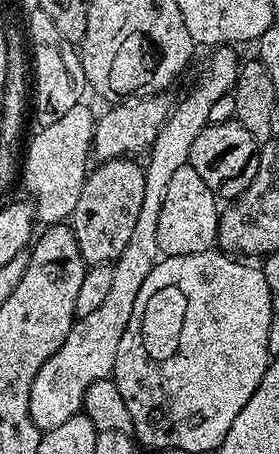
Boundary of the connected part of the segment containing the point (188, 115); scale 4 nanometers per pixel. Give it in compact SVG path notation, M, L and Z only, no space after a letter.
M219 45L209 50L210 58L198 77L198 82L182 97L182 102L175 104L170 110L170 116L160 127L156 139L150 144L148 156L144 161L144 201L141 204L140 215L137 216L136 227L128 238L128 245L113 262L112 284L108 286L108 296L104 304L92 315L77 318L74 326L68 331L68 339L40 367L36 379L32 379L32 389L28 395L28 411L32 423L43 431L52 427L60 427L72 415L83 412L82 401L86 397L88 387L97 381L105 381L114 372L116 363L116 347L120 347L120 338L124 335L124 327L128 327L128 319L132 319L132 307L136 304L136 295L148 279L148 271L158 264L160 254L156 243L156 223L160 219L160 203L164 201L164 191L172 174L180 171L180 167L188 164L192 143L196 135L208 123L208 110L212 103L220 99L220 95L231 92L234 80L238 77L240 56L237 48L230 45Z

